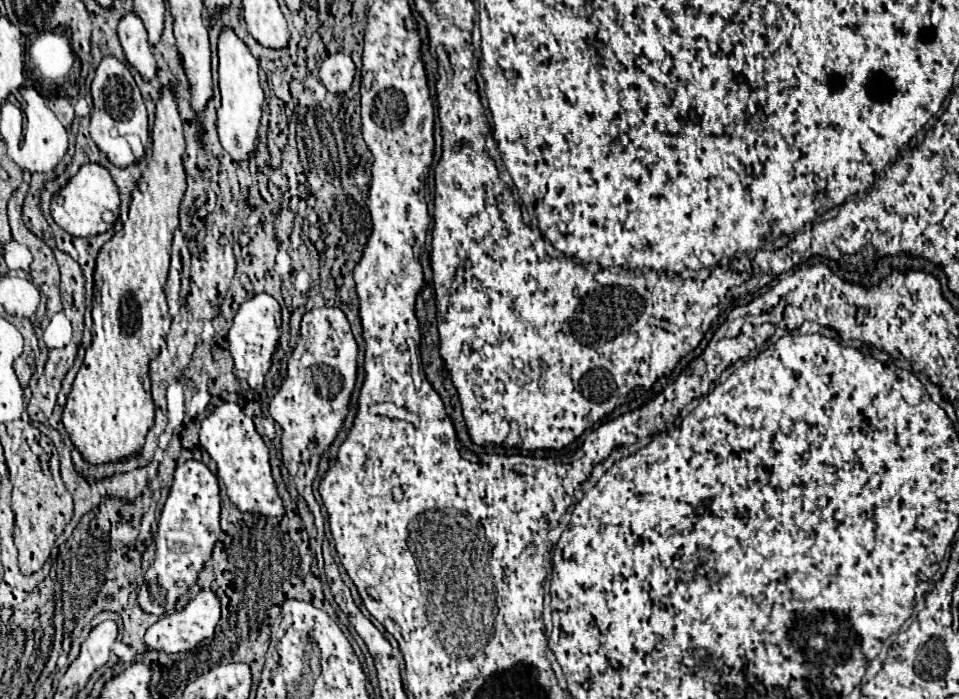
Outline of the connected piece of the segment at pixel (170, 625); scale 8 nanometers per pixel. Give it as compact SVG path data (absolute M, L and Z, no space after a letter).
M201 590L195 600L191 600L181 612L175 612L167 618L159 618L143 636L143 644L149 650L159 650L159 652L189 652L193 650L201 640L213 636L215 624L221 618L221 604L217 596L211 590Z

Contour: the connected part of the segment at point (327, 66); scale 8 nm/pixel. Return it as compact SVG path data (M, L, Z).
M335 54L329 56L323 64L321 64L321 82L325 84L325 88L333 94L345 94L351 84L353 84L353 76L355 76L355 64L351 60L351 56L347 54Z

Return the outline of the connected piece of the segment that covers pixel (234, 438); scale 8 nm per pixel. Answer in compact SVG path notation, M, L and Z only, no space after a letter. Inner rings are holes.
M225 402L219 408L215 408L215 412L201 424L199 438L201 446L217 462L217 476L223 480L229 500L241 512L275 516L275 518L281 518L285 514L281 496L277 494L277 486L271 476L269 448L257 434L253 420L245 416L237 404Z

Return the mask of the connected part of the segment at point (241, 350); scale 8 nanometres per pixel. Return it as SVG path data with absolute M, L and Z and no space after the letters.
M257 294L243 302L229 330L229 352L233 356L233 374L239 382L247 382L249 390L257 392L265 386L265 374L271 366L271 356L281 336L281 308L269 294Z

